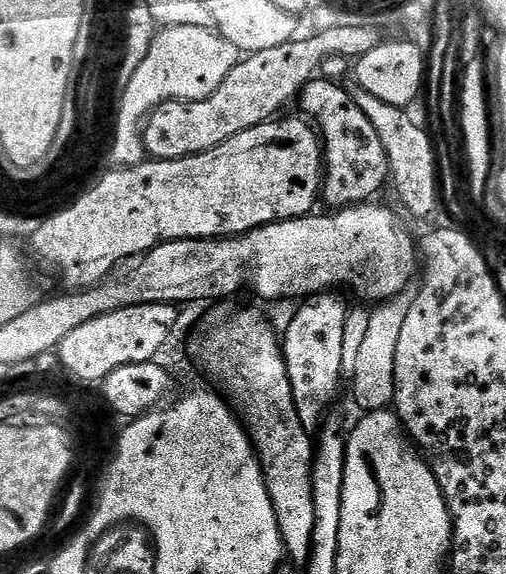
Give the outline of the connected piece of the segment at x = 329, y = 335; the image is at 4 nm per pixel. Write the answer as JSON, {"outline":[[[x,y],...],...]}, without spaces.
{"outline":[[[334,292],[320,293],[308,300],[291,317],[287,330],[281,333],[281,348],[285,367],[289,375],[289,387],[293,387],[293,407],[297,407],[297,419],[301,419],[301,427],[312,435],[320,432],[324,424],[323,412],[335,401],[335,391],[343,377],[343,360],[341,359],[341,342],[345,339],[345,319],[348,306]]]}

